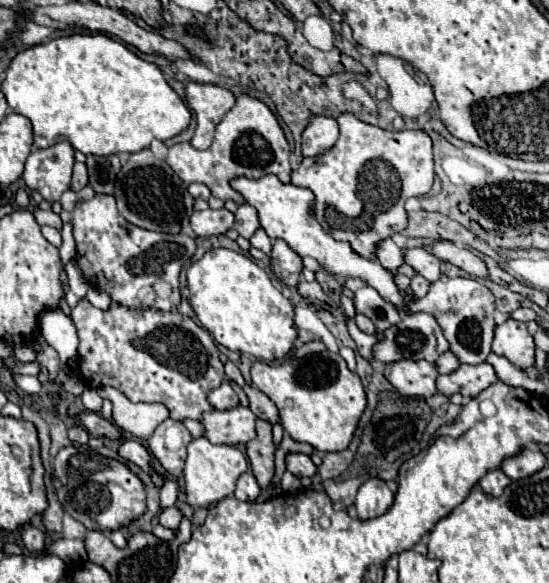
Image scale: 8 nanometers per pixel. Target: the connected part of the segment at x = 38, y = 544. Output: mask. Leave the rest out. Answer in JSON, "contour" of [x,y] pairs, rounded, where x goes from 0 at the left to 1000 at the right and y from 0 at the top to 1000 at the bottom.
{"contour":[[[49,899],[49,902],[42,906],[38,926],[42,926],[42,937],[46,937],[56,950],[67,950],[67,947],[75,947],[75,943],[82,940],[82,916],[78,916],[71,906],[56,902],[56,899]]]}

